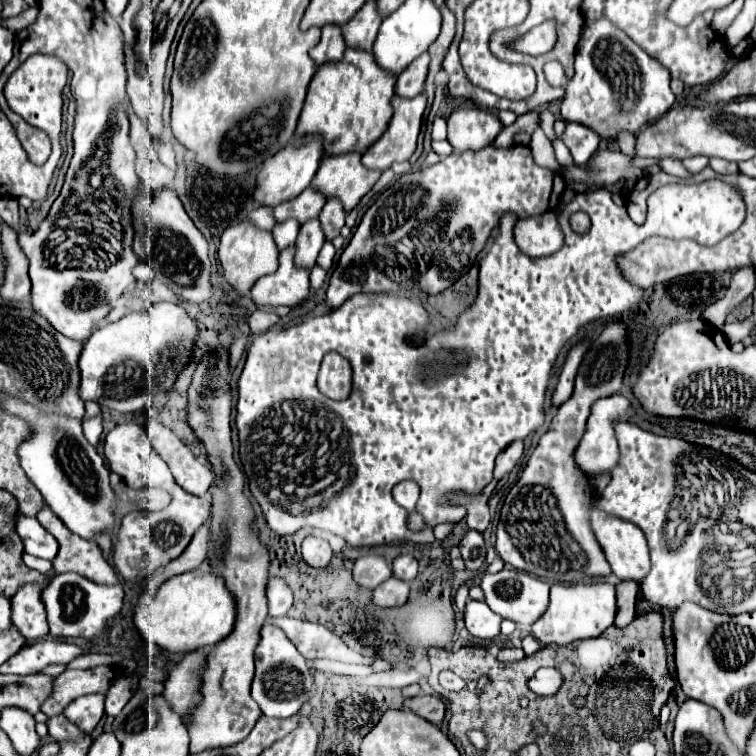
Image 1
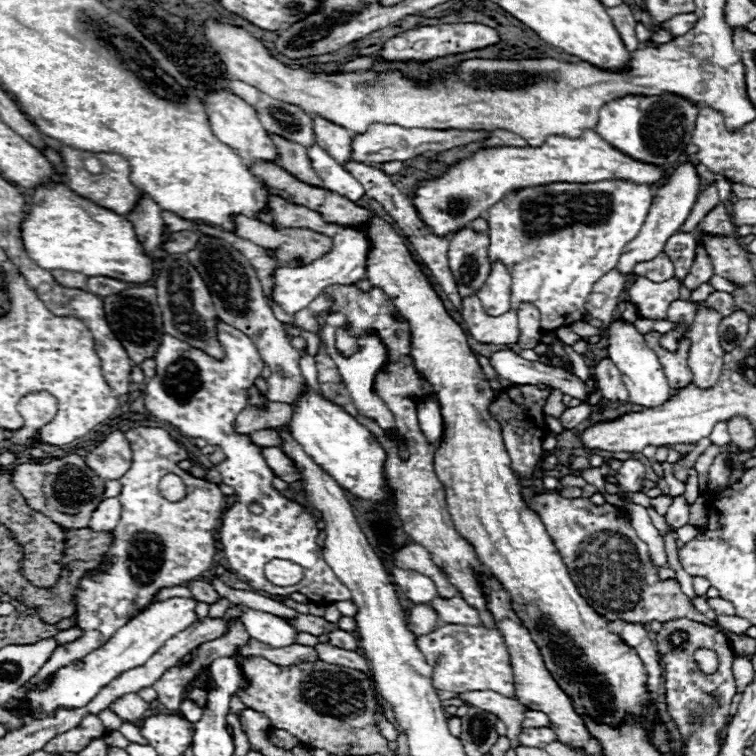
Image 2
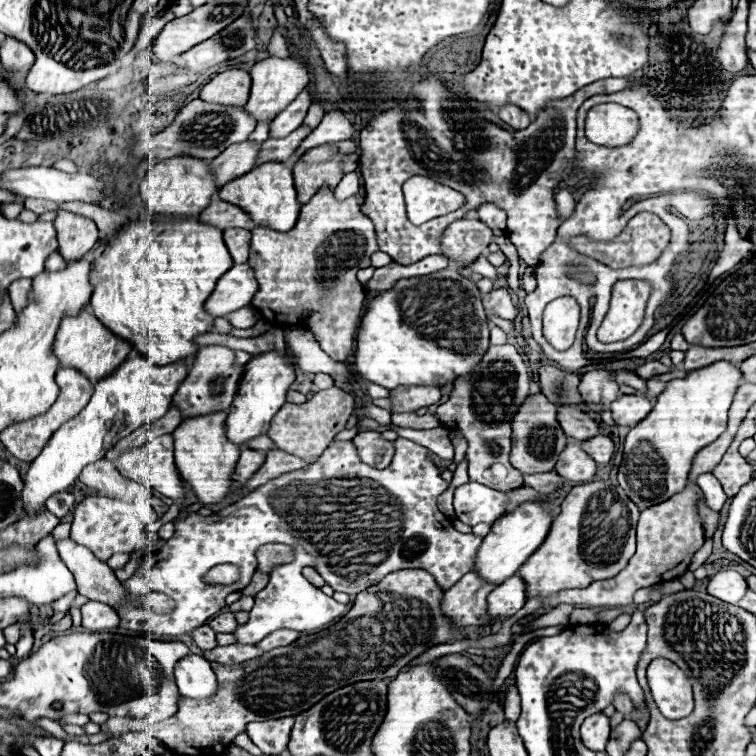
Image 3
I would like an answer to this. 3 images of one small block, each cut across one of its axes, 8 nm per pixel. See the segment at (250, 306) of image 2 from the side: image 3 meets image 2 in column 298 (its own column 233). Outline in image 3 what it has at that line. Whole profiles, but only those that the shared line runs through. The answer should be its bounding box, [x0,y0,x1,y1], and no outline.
[172,346,242,420]

